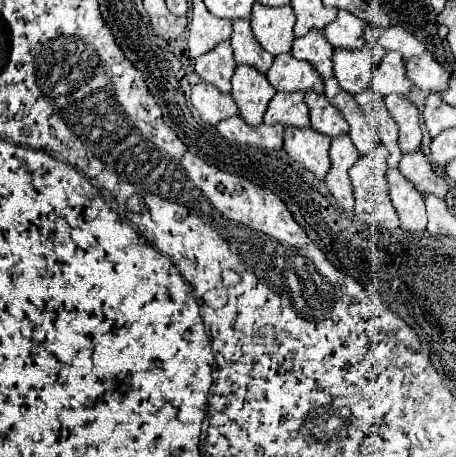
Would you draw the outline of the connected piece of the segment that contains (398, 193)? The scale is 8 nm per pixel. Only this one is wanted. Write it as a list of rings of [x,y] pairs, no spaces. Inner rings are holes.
[[[388,169],[388,197],[398,211],[400,229],[412,233],[426,231],[424,197],[400,175],[398,169]]]

